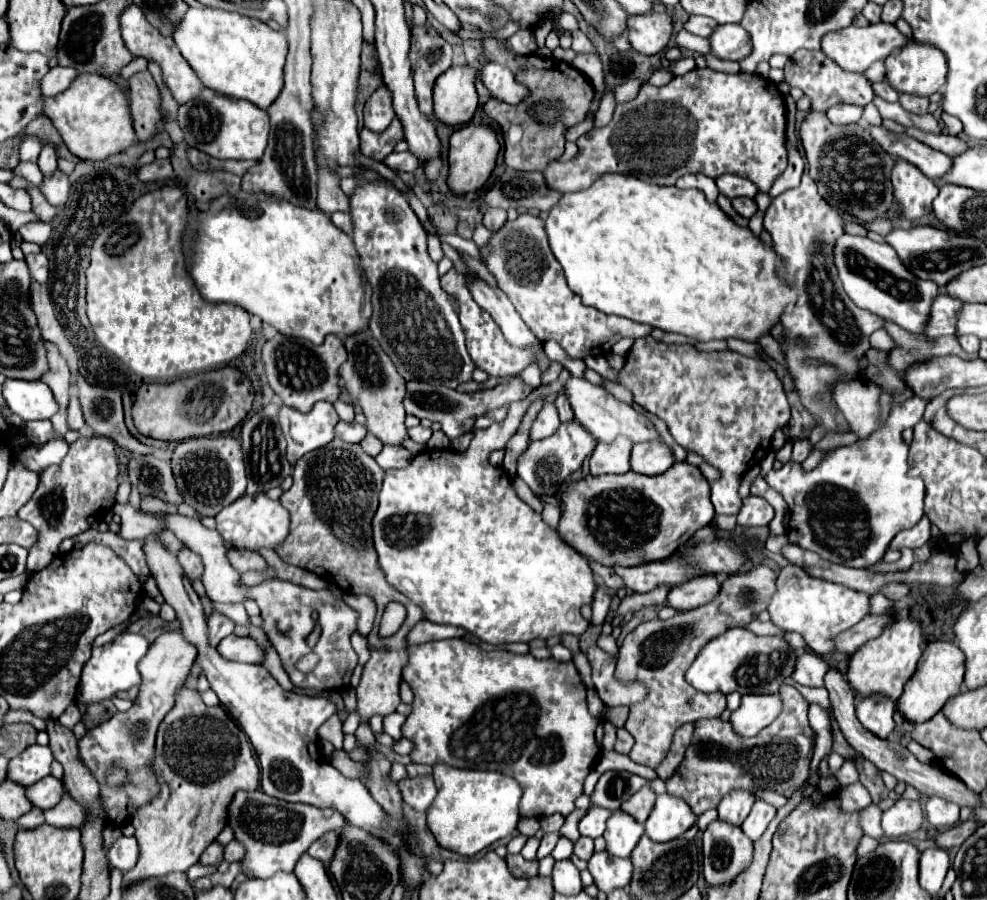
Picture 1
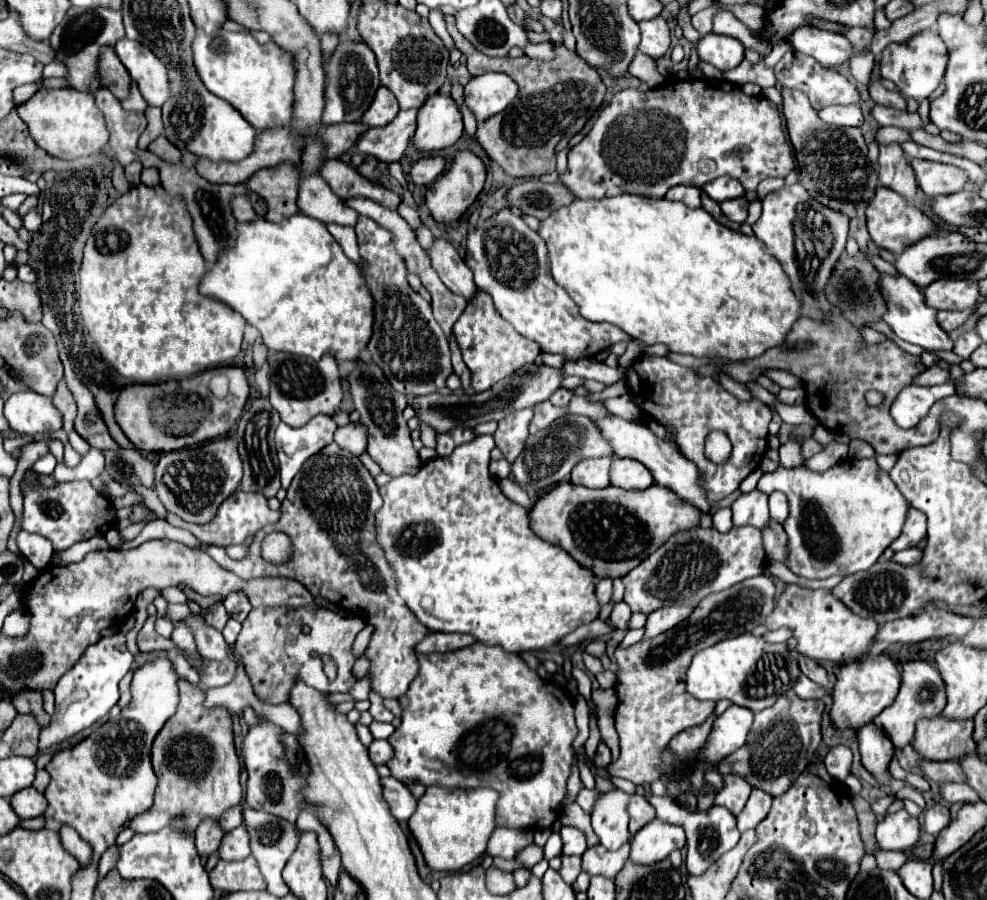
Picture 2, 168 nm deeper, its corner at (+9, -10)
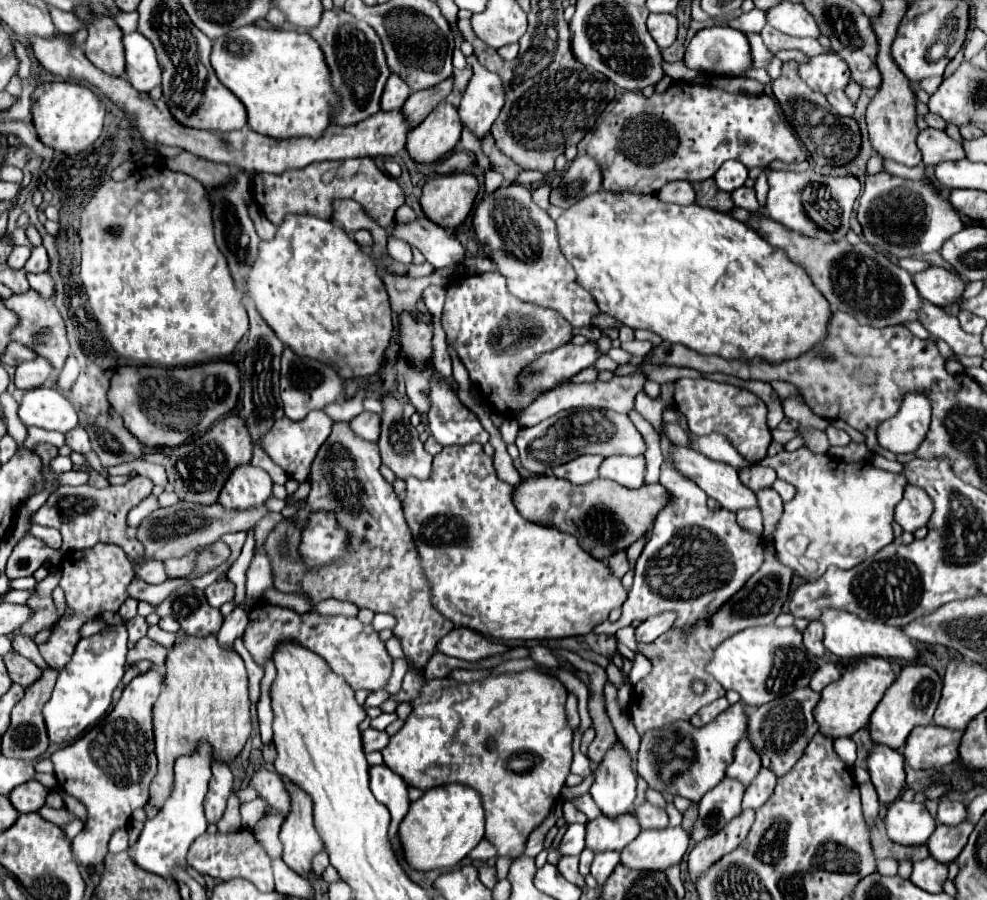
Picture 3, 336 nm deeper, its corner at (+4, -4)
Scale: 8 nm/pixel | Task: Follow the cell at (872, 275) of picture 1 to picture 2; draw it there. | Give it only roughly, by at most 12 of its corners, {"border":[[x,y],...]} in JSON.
{"border":[[879,271],[881,317],[925,351],[953,349],[937,311],[903,275]]}

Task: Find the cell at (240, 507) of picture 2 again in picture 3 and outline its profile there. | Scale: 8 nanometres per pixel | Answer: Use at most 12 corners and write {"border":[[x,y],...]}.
{"border":[[240,465],[220,491],[226,509],[250,509],[272,495],[264,469]]}

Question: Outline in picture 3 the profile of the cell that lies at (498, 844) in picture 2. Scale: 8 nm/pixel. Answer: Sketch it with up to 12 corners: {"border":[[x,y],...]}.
{"border":[[484,839],[472,849],[472,861],[496,857],[496,847]]}

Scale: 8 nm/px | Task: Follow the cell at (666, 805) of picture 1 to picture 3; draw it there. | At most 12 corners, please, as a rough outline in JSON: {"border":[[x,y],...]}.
{"border":[[682,827],[646,829],[622,849],[630,869],[680,865]]}

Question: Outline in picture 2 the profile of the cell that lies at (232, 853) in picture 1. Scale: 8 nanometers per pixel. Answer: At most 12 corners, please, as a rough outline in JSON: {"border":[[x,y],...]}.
{"border":[[243,825],[223,835],[221,861],[249,855],[249,835]]}

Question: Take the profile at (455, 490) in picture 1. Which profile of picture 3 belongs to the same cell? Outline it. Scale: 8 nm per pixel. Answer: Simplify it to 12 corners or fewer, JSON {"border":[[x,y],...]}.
{"border":[[480,443],[406,481],[434,607],[502,641],[588,635],[628,591],[526,521]]}

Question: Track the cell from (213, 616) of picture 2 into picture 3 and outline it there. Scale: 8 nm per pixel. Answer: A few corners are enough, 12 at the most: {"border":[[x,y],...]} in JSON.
{"border":[[230,579],[214,581],[204,589],[212,607],[234,599]]}

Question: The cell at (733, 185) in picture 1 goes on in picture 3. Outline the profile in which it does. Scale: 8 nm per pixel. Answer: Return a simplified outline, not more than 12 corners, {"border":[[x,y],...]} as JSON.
{"border":[[726,161],[714,175],[724,191],[744,185],[748,169],[740,161]]}

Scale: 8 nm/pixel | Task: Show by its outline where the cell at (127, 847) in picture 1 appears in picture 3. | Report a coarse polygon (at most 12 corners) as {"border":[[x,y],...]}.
{"border":[[208,745],[176,757],[168,801],[128,851],[170,877],[208,825]]}

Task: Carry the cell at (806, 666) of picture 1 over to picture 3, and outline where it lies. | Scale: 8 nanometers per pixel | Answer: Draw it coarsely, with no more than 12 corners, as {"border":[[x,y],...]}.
{"border":[[820,665],[810,689],[820,693],[826,685],[842,677],[838,665]]}

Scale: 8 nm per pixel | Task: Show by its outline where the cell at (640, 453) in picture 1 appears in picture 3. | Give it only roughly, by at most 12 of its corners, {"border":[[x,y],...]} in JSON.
{"border":[[608,457],[600,477],[638,489],[644,457]]}

